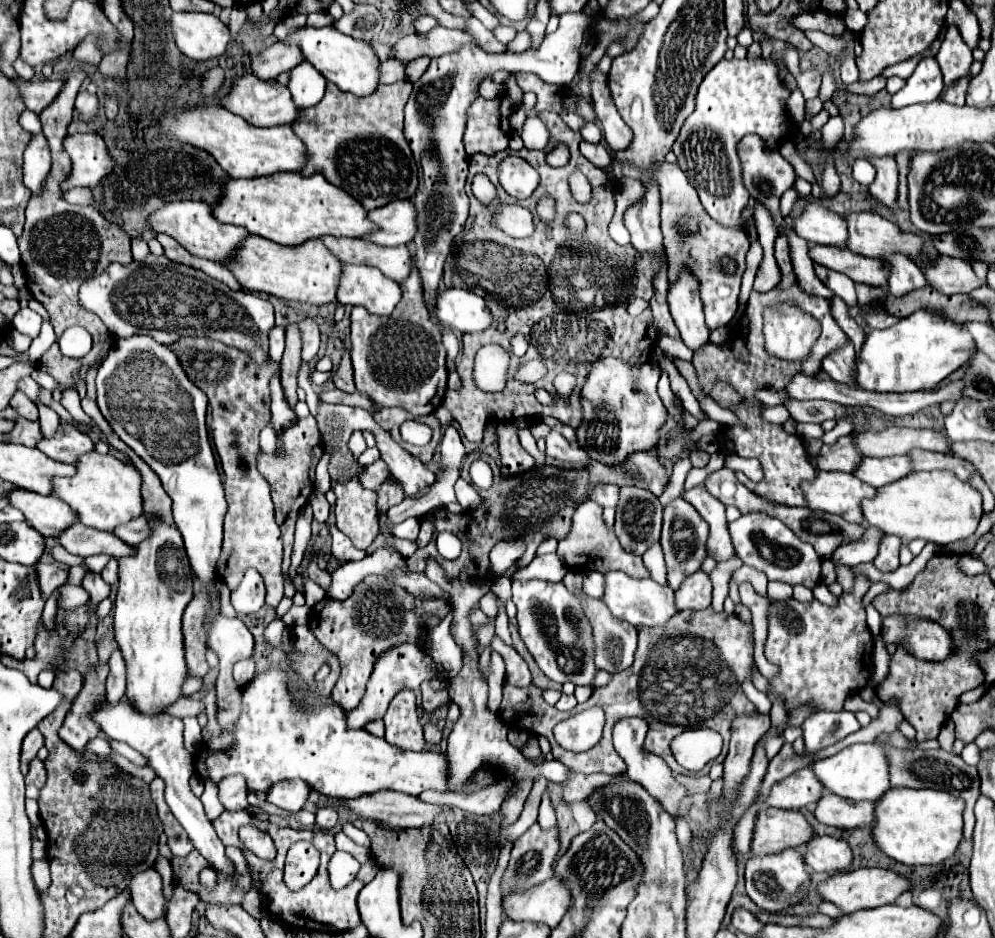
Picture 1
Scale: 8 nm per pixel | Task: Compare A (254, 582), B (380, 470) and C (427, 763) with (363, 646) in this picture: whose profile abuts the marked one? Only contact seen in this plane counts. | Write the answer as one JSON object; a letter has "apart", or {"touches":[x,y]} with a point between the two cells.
{"A":"apart","B":"apart","C":{"touches":[338,704]}}

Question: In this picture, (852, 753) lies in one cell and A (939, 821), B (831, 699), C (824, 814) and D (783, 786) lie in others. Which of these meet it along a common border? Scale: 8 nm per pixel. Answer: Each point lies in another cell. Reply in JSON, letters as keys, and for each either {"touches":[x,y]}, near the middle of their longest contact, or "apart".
{"A":{"touches":[883,793]},"B":"apart","C":{"touches":[849,799]},"D":{"touches":[817,778]}}

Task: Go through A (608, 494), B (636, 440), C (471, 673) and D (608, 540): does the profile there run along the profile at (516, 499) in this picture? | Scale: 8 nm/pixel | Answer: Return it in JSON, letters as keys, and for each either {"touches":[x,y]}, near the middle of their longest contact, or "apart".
{"A":{"touches":[602,484]},"B":{"touches":[618,461]},"C":{"touches":[441,568]},"D":{"touches":[571,520]}}

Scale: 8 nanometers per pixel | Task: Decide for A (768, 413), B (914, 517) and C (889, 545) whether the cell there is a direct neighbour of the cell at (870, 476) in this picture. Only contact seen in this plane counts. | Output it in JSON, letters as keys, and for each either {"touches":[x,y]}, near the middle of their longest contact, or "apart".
{"A":"apart","B":{"touches":[895,480]},"C":"apart"}

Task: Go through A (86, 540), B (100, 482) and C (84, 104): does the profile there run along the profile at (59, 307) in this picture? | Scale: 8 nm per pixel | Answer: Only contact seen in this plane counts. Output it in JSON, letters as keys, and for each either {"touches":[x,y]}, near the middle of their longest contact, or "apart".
{"A":"apart","B":"apart","C":{"touches":[75,100]}}

